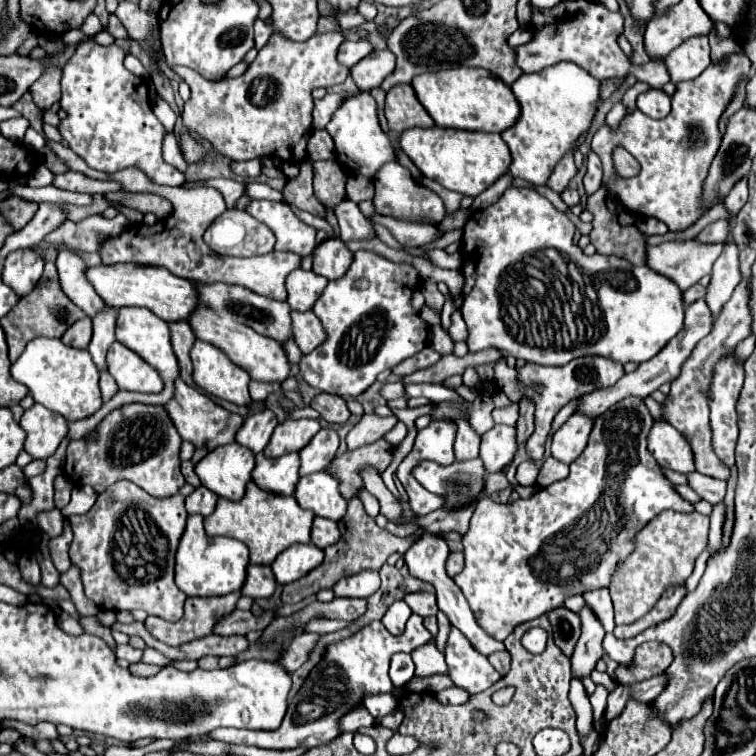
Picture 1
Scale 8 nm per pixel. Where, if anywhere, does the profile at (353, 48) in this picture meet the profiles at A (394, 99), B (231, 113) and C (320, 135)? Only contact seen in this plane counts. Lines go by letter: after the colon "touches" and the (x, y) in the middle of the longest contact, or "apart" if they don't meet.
A: apart
B: touches (337, 54)
C: apart

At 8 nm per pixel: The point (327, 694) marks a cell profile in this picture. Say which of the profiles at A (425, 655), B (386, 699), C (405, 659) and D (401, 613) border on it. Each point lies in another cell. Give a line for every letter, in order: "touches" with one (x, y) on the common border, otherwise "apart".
A: touches (420, 645)
B: touches (368, 693)
C: touches (399, 652)
D: touches (389, 632)

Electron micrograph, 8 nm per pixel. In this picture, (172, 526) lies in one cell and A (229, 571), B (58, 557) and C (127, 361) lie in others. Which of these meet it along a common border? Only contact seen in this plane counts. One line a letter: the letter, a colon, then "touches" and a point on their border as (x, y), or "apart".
A: touches (175, 561)
B: touches (71, 540)
C: apart

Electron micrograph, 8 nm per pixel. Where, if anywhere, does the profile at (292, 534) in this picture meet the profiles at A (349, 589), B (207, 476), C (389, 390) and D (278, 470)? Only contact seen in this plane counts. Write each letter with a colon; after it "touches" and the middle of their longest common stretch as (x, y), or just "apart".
A: apart
B: touches (237, 500)
C: apart
D: touches (269, 490)

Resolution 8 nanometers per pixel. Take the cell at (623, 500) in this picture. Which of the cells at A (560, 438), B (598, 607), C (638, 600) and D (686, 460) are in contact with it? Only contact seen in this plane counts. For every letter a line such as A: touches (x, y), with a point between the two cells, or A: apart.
A: touches (586, 443)
B: touches (594, 589)
C: touches (632, 547)
D: touches (648, 447)

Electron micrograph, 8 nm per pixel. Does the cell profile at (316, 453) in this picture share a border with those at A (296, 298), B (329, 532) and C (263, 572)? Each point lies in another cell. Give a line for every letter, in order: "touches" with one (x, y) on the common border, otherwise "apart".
A: apart
B: apart
C: apart

